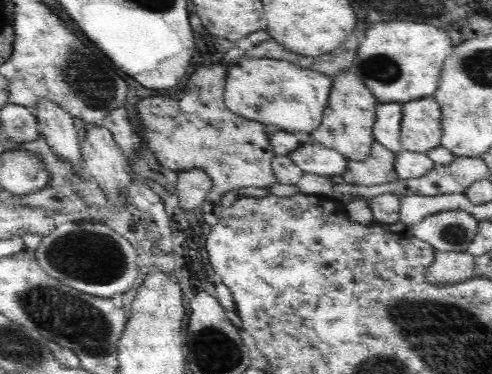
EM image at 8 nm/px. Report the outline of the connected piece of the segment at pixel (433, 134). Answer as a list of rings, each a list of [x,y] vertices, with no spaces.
[[[433,96],[404,104],[401,149],[426,154],[441,145],[441,107]]]

